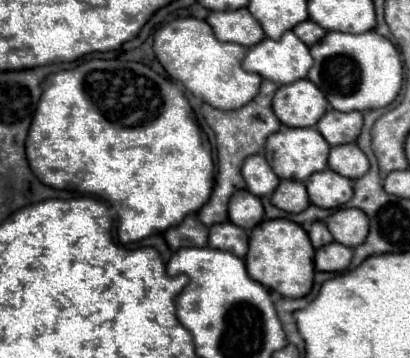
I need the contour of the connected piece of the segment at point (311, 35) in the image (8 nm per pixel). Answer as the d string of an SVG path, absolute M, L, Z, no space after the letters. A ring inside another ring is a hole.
M312 20L300 22L300 24L294 28L294 32L296 32L296 36L298 36L300 40L304 40L304 44L308 44L308 46L316 44L316 42L326 34L326 30L324 30L322 26L318 26L316 22L312 22Z

